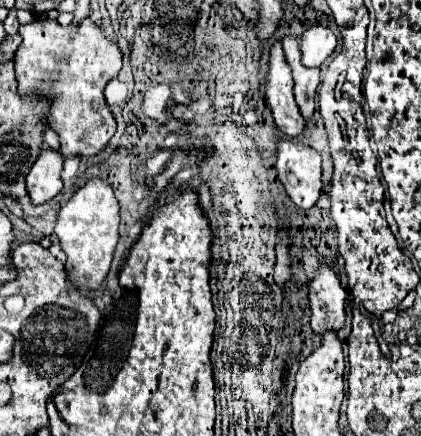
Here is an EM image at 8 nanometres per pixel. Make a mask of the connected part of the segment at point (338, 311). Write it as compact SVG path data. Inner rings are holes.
M321 266L315 280L309 282L311 304L311 330L317 336L325 332L339 332L345 324L345 290L341 288L335 272Z

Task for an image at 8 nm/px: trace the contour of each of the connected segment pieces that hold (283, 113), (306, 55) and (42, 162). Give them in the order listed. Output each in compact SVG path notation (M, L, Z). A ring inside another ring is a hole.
M275 42L271 46L271 62L269 62L265 94L269 98L275 124L283 132L283 136L299 138L305 128L305 118L301 116L297 102L293 98L291 70L287 68L281 42Z
M311 26L301 36L301 62L307 68L319 68L337 46L335 34L325 26Z
M43 148L39 160L33 164L27 178L27 192L33 206L49 202L63 190L61 168L63 168L61 154L51 148Z

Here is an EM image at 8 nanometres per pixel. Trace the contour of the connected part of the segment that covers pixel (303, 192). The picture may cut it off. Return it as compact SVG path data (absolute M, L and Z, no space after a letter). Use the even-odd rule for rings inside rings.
M277 140L277 150L277 176L289 198L301 210L313 208L323 188L319 152L303 146L299 140Z

